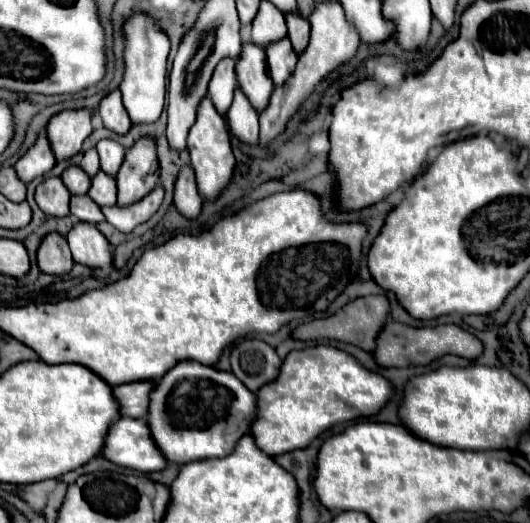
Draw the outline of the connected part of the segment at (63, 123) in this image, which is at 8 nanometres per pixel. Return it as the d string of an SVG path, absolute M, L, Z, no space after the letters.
M63 110L47 124L47 136L57 160L67 160L81 150L83 140L93 132L93 110Z

